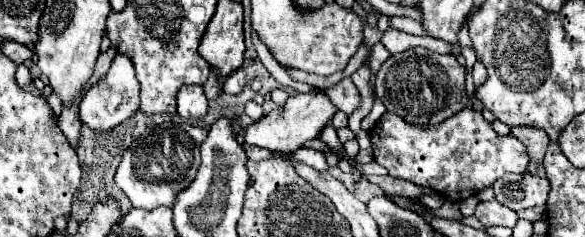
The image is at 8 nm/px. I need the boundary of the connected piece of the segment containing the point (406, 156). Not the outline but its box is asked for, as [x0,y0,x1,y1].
[370,108,528,202]

